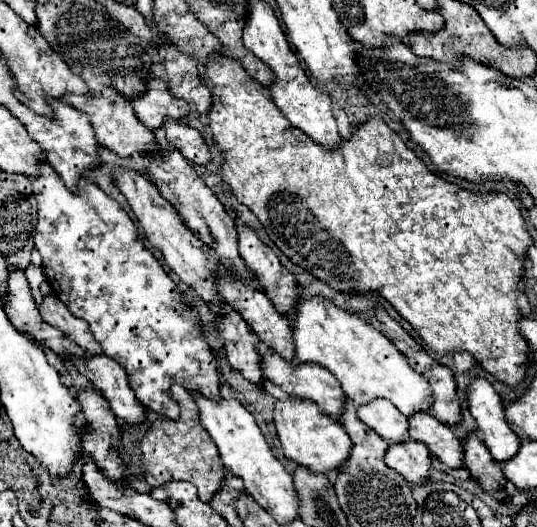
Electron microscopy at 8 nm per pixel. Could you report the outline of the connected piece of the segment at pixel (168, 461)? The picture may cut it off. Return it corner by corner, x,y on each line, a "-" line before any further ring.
172,384
172,398
180,406
180,418
170,420
166,416
152,422
146,436
142,436
136,444
144,462
144,476
150,486
162,486
168,480
186,480
198,488
198,496
202,502
208,502
212,494
220,488
222,482
222,462
212,438
200,426
196,414
196,402
188,390
180,384

